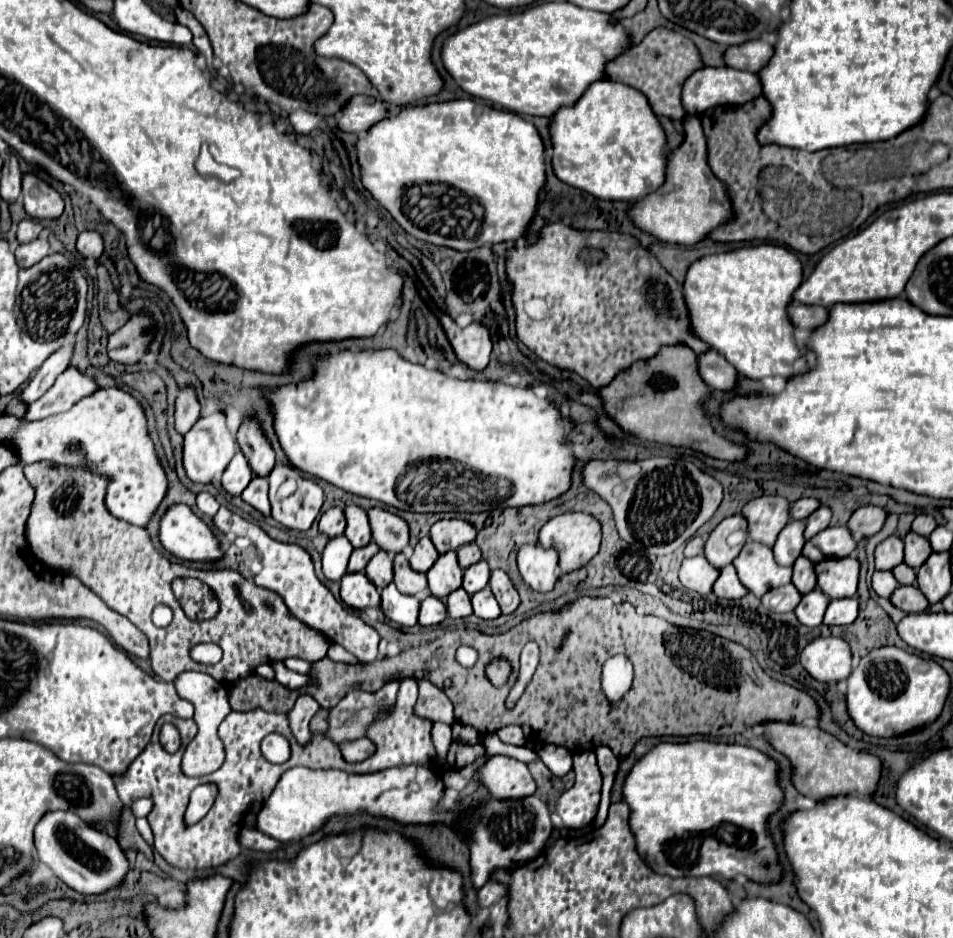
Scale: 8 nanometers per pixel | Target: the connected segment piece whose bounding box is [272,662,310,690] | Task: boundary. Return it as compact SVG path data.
M272 662L272 668L274 668L274 674L276 674L276 680L278 680L280 684L284 684L286 688L290 688L290 690L302 688L302 686L308 686L308 684L310 684L310 678L308 678L308 676L288 670L288 668L284 666L284 662Z

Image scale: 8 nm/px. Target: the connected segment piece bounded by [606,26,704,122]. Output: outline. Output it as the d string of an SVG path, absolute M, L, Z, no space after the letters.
M658 26L652 32L648 32L640 44L636 44L634 48L630 48L622 56L618 56L616 62L610 62L606 68L606 74L614 82L628 84L628 86L640 90L642 94L646 94L656 114L682 122L686 116L682 100L680 100L684 80L700 68L704 68L704 64L702 64L696 44L690 38L686 38L674 30Z

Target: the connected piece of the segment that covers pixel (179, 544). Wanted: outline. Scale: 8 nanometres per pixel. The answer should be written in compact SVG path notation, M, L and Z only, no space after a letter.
M174 504L160 522L160 542L174 556L190 562L218 562L224 552L210 526L186 504Z

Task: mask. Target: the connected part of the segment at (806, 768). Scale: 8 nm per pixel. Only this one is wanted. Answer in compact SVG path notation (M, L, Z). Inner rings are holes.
M770 722L764 724L764 730L770 730L768 740L774 744L774 748L784 752L792 760L796 768L796 776L792 780L802 796L808 796L814 802L822 802L834 796L848 796L854 792L860 796L872 796L876 792L882 776L882 760L878 756L856 752L818 726Z

